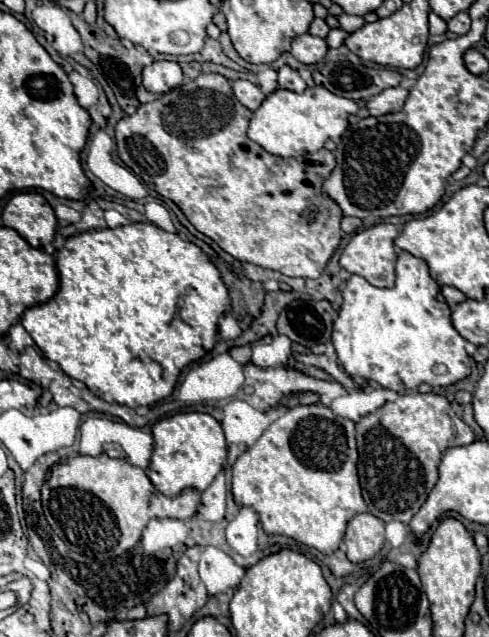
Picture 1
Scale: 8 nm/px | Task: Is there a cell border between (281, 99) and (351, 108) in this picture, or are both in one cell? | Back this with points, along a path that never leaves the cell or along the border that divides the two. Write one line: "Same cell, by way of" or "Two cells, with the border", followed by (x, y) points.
Same cell, by way of (282, 104), (301, 103)

